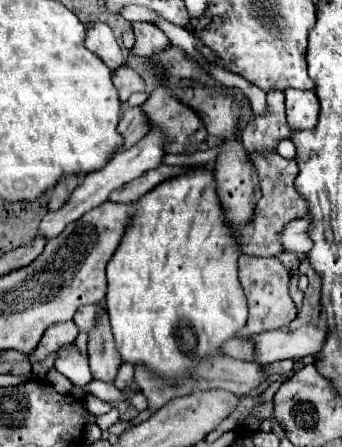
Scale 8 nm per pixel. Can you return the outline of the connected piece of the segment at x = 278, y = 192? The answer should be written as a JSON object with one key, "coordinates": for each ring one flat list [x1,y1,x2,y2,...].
{"coordinates":[[275,150,265,152,251,152,251,162,257,168,259,180,261,180,261,198,255,204,255,216,253,220,243,228,243,236,241,236,241,248,243,254,249,256,277,256,281,254,283,246,279,242,279,234,283,232,285,224,289,224,295,218,301,218,309,212,309,204,307,200,295,190,295,178,299,174,297,162,287,160,283,156,279,156]]}

